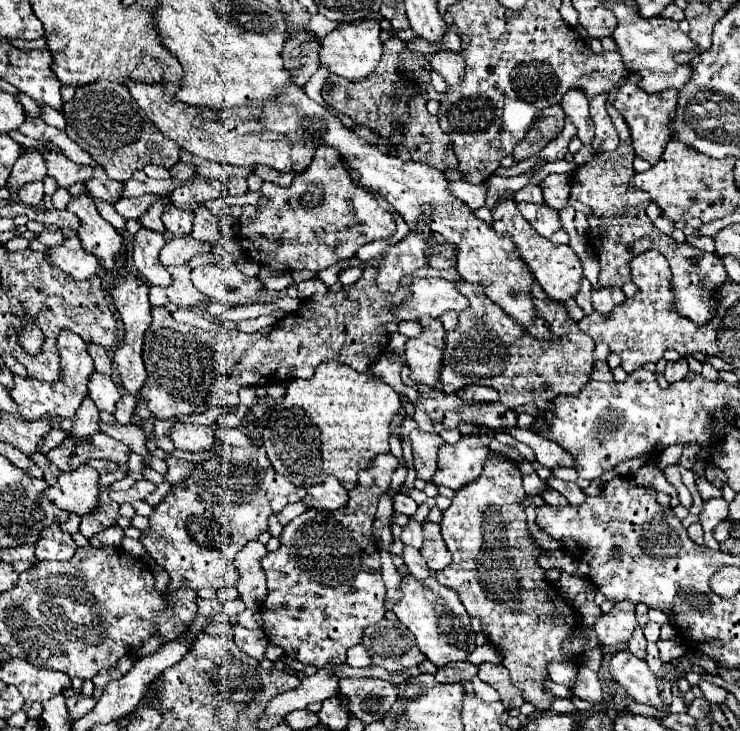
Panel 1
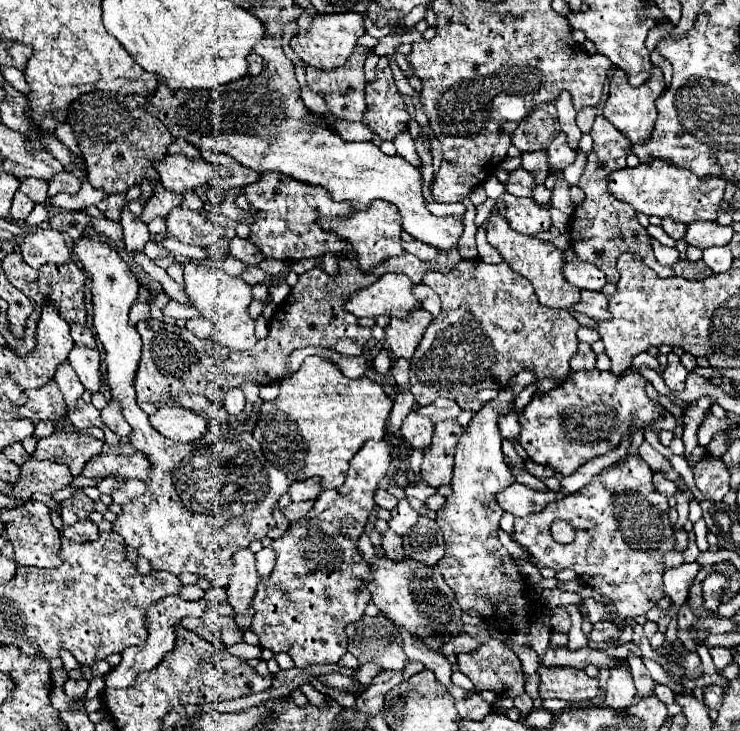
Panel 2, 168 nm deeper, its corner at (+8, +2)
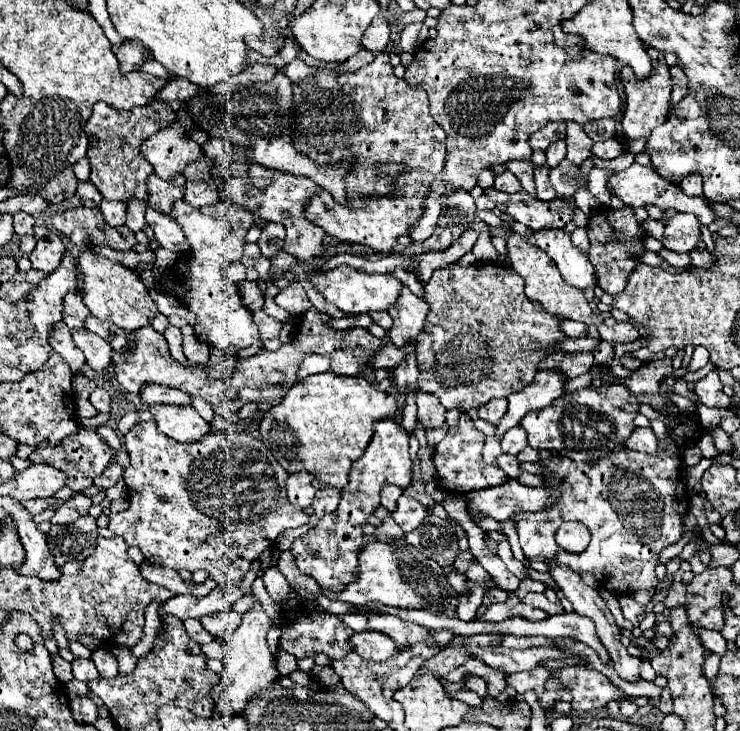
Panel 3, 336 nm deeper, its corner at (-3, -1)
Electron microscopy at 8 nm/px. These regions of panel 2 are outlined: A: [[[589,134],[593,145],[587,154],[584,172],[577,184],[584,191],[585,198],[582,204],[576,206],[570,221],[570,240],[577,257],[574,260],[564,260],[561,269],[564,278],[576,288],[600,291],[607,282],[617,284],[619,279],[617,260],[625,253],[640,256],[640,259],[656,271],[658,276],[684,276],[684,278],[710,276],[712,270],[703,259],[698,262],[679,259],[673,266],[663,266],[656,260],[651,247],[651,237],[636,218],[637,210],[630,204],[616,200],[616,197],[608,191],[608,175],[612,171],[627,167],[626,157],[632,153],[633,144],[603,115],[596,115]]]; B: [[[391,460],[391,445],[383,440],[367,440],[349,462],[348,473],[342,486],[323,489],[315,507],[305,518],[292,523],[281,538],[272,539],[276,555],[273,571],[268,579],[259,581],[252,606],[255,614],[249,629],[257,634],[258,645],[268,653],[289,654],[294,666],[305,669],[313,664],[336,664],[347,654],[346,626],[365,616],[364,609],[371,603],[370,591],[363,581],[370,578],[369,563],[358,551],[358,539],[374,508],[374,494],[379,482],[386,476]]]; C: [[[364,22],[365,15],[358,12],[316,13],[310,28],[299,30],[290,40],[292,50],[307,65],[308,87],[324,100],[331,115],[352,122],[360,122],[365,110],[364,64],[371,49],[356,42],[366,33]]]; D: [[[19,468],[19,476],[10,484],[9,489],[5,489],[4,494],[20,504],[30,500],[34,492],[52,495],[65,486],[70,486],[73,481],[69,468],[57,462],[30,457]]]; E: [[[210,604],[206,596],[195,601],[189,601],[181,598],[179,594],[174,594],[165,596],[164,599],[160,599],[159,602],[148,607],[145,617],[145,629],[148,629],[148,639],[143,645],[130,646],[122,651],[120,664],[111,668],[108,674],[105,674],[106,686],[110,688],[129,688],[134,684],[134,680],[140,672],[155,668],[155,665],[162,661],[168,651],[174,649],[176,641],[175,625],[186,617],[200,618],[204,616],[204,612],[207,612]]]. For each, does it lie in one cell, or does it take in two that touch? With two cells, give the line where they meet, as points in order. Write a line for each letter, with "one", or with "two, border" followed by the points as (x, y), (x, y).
A: two, border (577, 257), (592, 262), (603, 273), (607, 281)
B: one
C: two, border (357, 45), (338, 67), (324, 69), (312, 65), (307, 66)
D: one
E: one

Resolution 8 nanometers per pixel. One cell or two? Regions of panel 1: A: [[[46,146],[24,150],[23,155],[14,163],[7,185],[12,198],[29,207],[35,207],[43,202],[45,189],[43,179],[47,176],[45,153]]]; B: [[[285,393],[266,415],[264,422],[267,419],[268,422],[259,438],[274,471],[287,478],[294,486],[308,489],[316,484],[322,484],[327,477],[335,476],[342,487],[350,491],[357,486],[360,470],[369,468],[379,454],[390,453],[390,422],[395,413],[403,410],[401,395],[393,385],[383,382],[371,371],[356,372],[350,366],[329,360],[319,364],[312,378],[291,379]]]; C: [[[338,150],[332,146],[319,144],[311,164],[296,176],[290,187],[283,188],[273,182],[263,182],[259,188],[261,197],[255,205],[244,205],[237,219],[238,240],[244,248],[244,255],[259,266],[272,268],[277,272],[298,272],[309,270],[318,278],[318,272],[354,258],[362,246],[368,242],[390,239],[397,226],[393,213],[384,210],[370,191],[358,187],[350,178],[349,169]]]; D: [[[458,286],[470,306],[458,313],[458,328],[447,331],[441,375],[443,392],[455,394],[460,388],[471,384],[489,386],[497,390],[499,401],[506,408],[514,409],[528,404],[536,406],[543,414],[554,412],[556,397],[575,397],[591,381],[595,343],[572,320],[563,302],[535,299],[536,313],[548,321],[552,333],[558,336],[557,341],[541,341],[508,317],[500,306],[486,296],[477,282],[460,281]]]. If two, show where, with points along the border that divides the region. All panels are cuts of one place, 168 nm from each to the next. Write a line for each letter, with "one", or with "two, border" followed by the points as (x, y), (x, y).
A: two, border (42, 181), (25, 182), (16, 191), (15, 198)
B: one
C: one
D: one

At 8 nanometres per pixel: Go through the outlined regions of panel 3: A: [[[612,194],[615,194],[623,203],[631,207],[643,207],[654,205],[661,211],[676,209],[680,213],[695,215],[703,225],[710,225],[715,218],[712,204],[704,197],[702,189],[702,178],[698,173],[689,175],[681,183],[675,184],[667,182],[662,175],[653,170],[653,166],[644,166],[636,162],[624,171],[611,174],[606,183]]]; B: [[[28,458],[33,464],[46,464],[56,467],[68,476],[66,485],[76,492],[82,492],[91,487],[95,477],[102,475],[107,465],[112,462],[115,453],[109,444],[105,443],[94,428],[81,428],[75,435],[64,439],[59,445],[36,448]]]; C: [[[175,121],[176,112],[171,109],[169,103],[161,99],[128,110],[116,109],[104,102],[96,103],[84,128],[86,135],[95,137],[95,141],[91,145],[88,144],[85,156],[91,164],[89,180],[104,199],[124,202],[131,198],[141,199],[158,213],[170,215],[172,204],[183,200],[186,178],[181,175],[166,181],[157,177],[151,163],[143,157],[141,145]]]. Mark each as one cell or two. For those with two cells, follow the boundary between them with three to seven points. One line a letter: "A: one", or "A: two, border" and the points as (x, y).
A: two, border (677, 184), (688, 195), (703, 196)
B: one
C: two, border (154, 174), (146, 180), (148, 191), (146, 202)

